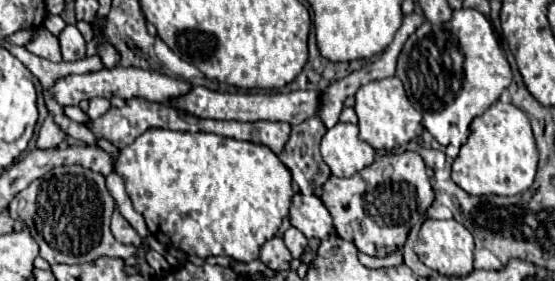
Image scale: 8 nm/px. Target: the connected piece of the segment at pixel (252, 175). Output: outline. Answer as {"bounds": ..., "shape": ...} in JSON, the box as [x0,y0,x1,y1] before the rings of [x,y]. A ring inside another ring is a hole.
{"bounds":[115,130,293,262],"shape":[[[145,130],[133,144],[121,150],[115,170],[125,182],[133,208],[143,214],[149,232],[163,246],[175,246],[197,258],[229,256],[239,262],[257,260],[261,246],[277,234],[283,218],[289,214],[293,198],[291,172],[267,146],[207,132]]]}

